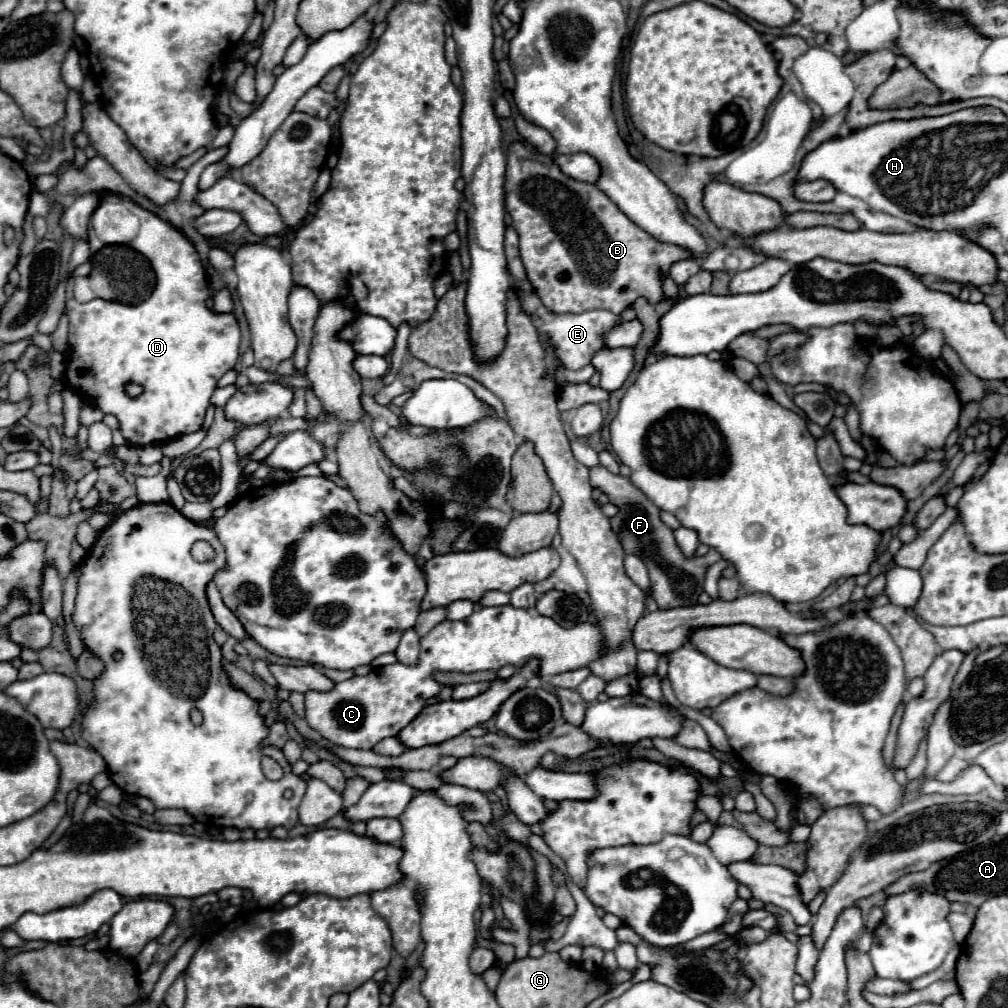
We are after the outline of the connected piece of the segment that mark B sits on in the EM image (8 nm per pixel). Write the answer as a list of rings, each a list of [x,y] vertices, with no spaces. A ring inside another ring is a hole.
[[[508,154],[504,190],[506,210],[510,212],[512,226],[520,236],[520,256],[528,280],[552,314],[582,314],[584,310],[608,310],[612,314],[622,314],[636,298],[646,298],[650,304],[658,304],[664,298],[662,286],[672,262],[692,258],[692,252],[660,242],[636,226],[596,184],[578,182],[566,176],[552,156],[536,154],[532,160]]]

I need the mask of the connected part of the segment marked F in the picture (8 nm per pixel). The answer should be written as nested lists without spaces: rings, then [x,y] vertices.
[[[596,466],[590,468],[590,482],[594,488],[600,488],[604,494],[608,494],[610,502],[620,508],[620,512],[612,518],[612,528],[618,532],[626,554],[640,554],[648,566],[650,582],[654,588],[654,604],[658,604],[662,610],[668,610],[668,606],[696,606],[698,596],[704,592],[706,570],[720,560],[720,554],[710,550],[706,556],[684,558],[676,546],[674,532],[660,520],[660,508],[650,502],[648,496],[642,494],[628,478],[614,476],[606,468]]]

